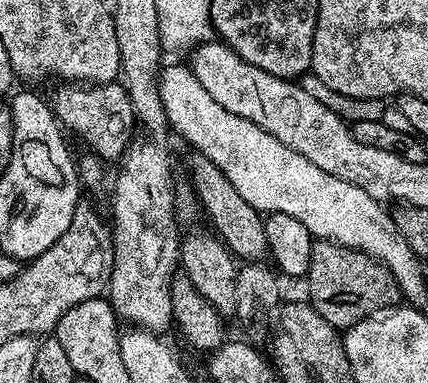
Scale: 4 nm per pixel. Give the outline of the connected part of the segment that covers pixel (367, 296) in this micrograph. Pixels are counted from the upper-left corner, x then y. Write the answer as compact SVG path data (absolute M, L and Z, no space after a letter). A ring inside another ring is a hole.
M330 241L312 242L310 267L306 278L307 300L338 331L346 331L363 317L371 317L395 306L401 300L394 275L381 261L357 249L347 249ZM396 301L396 302L395 302Z

